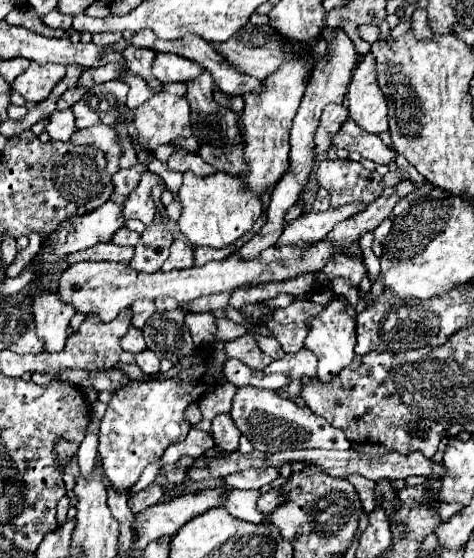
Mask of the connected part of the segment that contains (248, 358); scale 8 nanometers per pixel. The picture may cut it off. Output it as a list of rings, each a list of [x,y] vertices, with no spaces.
[[[242,337],[225,344],[225,358],[237,358],[251,370],[263,370],[267,364],[271,364],[271,358],[259,350],[255,340],[242,340]]]

